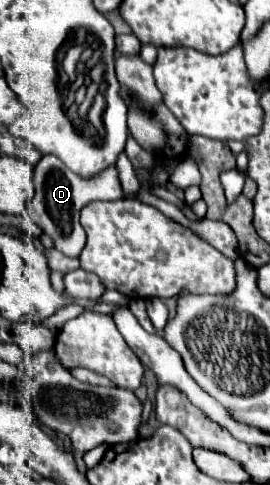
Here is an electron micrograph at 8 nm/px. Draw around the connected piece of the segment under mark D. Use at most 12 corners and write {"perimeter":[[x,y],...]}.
{"perimeter":[[54,155],[34,169],[30,219],[80,257],[90,201],[124,197],[116,165],[84,179]]}

